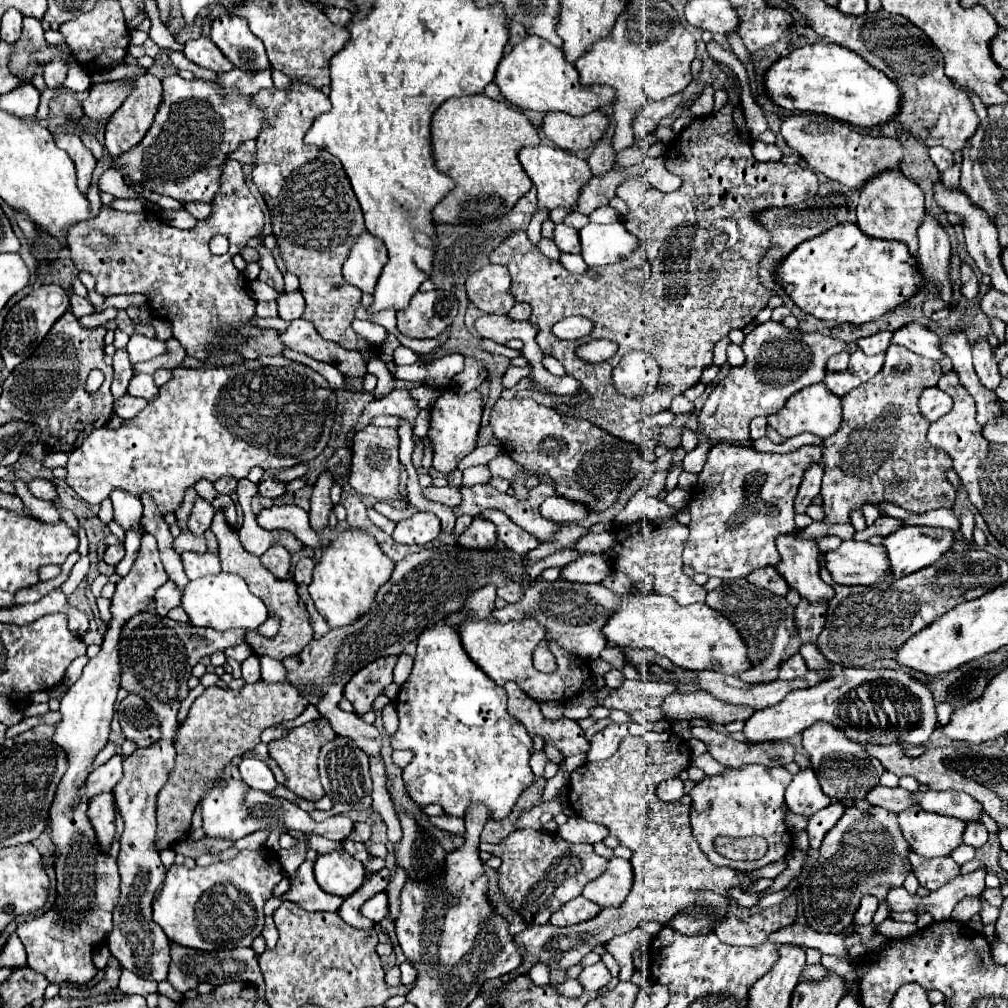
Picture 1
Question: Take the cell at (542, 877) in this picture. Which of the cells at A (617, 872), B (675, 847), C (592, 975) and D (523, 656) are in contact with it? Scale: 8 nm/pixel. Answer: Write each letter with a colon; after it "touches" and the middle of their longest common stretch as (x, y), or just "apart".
A: touches (595, 878)
B: touches (538, 924)
C: apart
D: apart

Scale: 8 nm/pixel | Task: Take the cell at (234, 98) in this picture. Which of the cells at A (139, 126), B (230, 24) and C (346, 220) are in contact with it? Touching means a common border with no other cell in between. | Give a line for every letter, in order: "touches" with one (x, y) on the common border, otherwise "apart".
A: touches (151, 122)
B: touches (251, 71)
C: touches (260, 108)

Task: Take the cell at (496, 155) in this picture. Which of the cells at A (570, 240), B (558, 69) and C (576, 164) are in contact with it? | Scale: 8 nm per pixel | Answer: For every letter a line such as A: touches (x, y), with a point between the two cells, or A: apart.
A: apart
B: touches (510, 104)
C: touches (521, 164)

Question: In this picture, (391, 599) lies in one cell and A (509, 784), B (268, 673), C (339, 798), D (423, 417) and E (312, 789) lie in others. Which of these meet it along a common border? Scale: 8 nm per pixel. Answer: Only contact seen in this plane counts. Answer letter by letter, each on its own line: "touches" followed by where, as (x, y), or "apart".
A: touches (430, 626)
B: touches (285, 670)
C: touches (353, 743)
D: apart
E: touches (330, 725)

